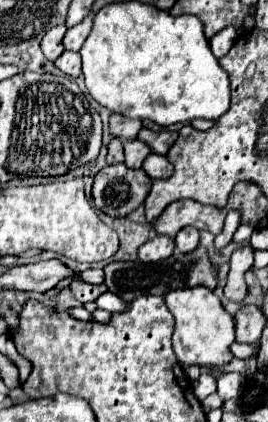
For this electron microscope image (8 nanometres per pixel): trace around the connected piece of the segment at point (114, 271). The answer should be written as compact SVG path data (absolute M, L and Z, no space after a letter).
M199 246L197 250L189 252L189 254L173 254L163 262L157 264L143 264L143 262L111 262L105 266L105 286L109 288L109 292L117 294L119 298L123 298L125 302L131 302L139 296L145 294L167 294L169 290L177 290L177 288L191 288L191 286L207 286L209 290L213 290L217 286L217 278L215 278L215 270L207 258L207 252L203 246Z

